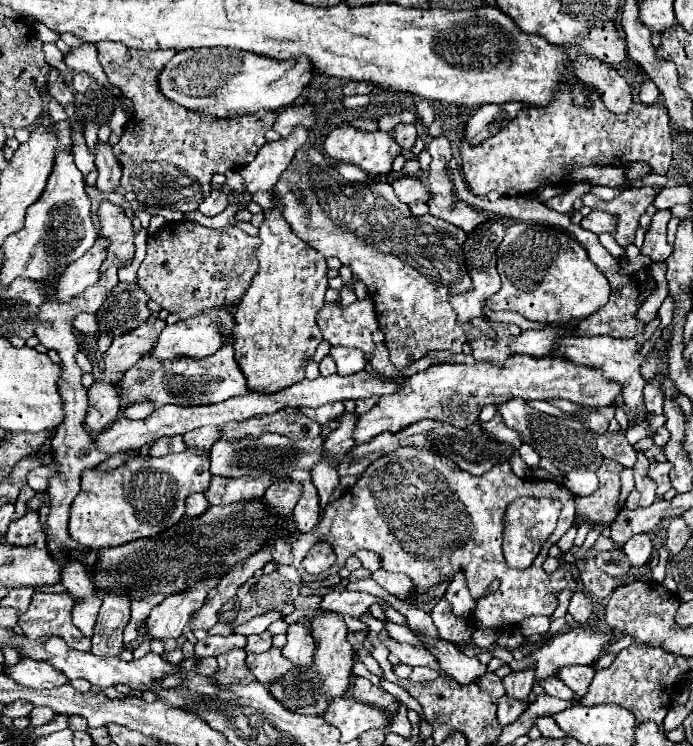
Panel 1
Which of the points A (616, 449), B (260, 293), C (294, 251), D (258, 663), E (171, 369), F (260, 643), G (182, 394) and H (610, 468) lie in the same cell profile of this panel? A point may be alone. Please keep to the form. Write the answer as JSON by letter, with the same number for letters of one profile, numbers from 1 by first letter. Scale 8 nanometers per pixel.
{"A":1,"B":2,"C":2,"D":3,"E":4,"F":5,"G":4,"H":6}

